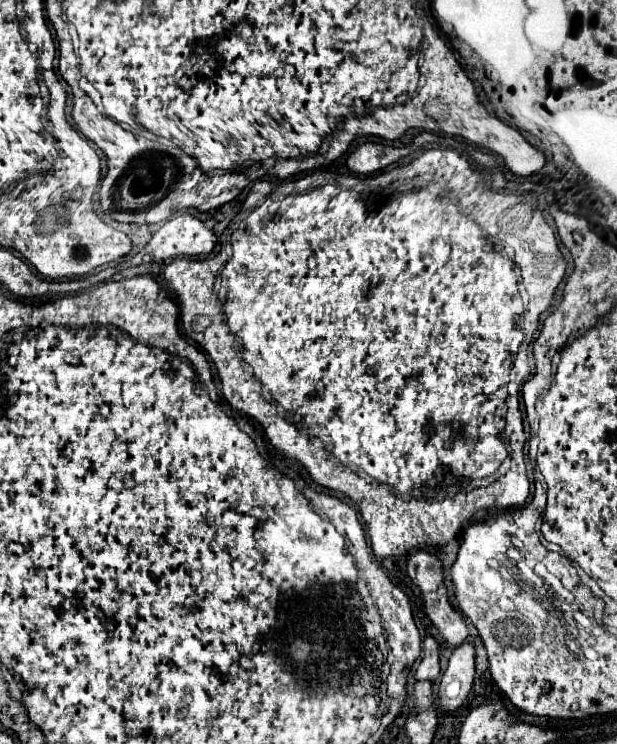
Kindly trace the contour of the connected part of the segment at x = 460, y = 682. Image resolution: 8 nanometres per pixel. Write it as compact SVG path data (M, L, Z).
M471 642L457 646L449 658L447 670L441 676L439 684L439 702L445 710L457 710L473 684L475 676L475 648Z

